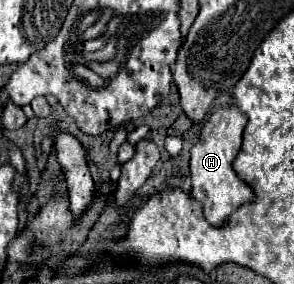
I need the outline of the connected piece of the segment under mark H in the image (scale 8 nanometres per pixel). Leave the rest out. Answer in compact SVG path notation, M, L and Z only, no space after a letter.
M221 107L213 111L213 115L205 121L201 137L191 149L191 197L203 205L203 217L215 227L221 227L243 203L255 199L253 189L241 181L233 169L233 161L241 151L241 135L245 123L247 119L237 107Z

